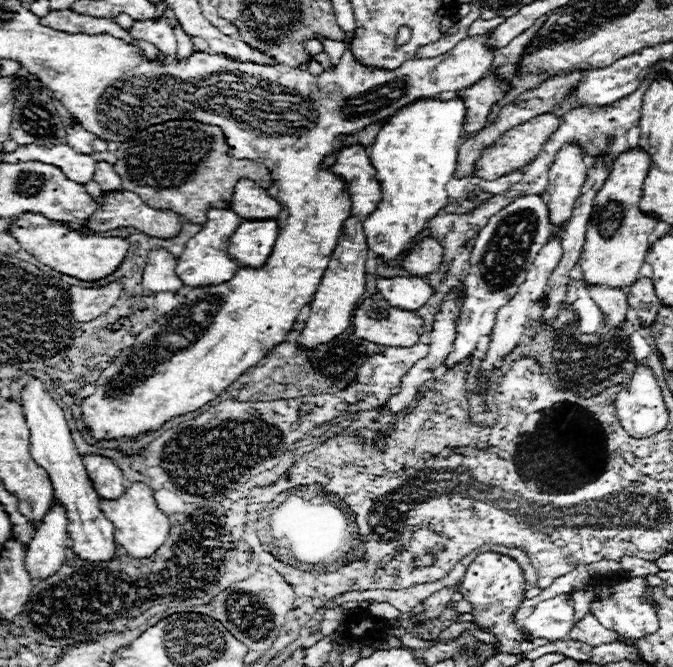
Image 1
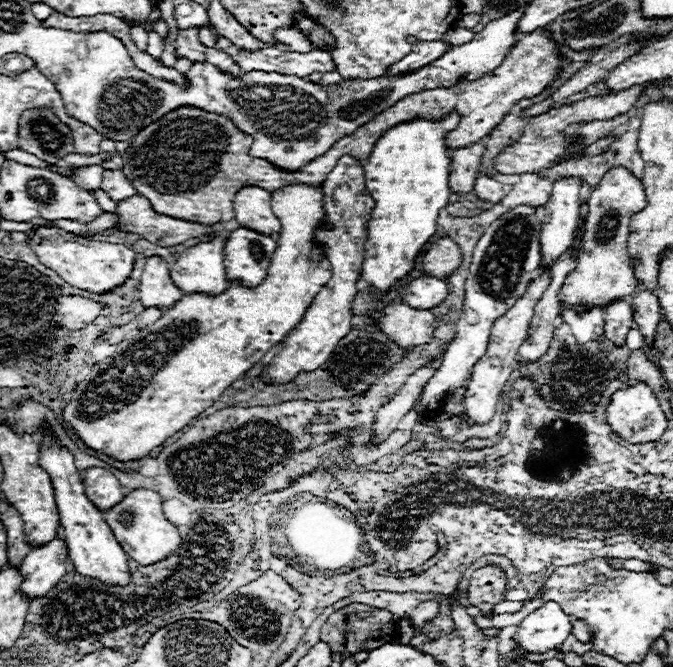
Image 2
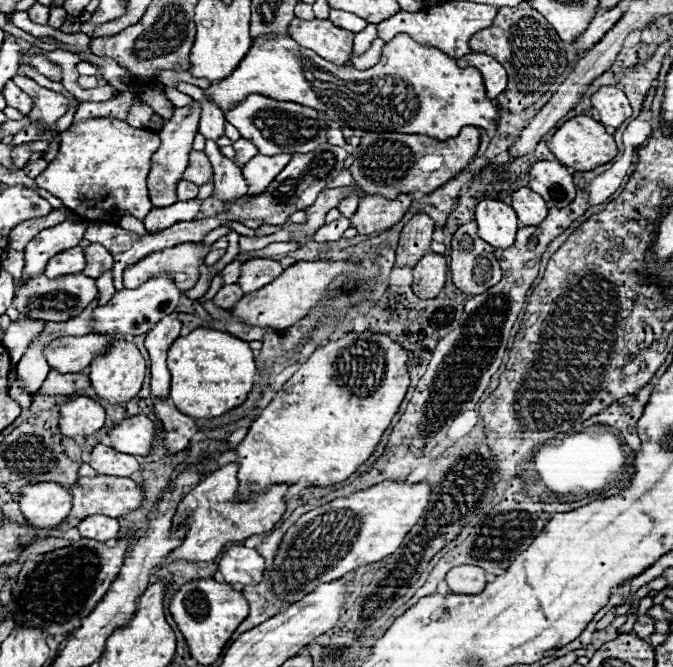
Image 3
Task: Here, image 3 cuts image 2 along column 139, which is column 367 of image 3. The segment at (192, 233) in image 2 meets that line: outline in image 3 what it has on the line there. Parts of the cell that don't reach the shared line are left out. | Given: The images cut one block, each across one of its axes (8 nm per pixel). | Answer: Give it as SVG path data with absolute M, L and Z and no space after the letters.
M400 194L396 200L384 196L364 196L358 202L358 210L352 216L352 226L358 234L374 234L392 228L408 212L414 196Z

